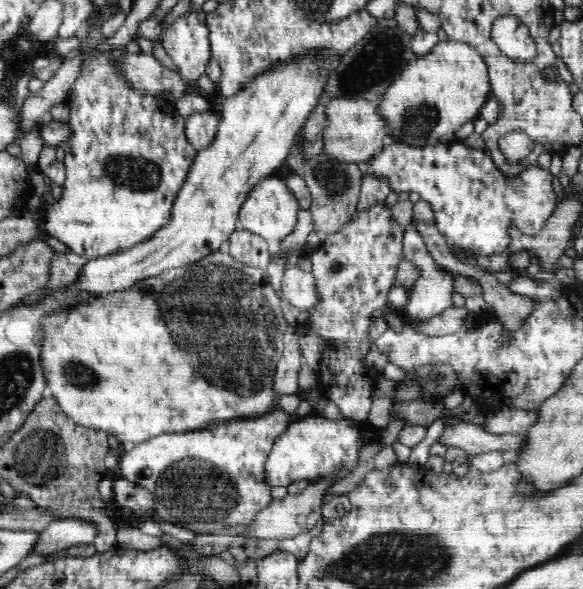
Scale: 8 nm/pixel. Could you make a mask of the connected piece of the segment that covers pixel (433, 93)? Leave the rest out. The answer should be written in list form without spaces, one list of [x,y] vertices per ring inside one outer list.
[[[450,39],[438,42],[428,54],[408,64],[382,96],[381,110],[392,127],[392,138],[388,142],[406,142],[408,146],[412,146],[413,143],[434,146],[439,143],[439,138],[442,136],[453,136],[464,122],[473,122],[478,118],[482,107],[492,96],[491,92],[491,79],[486,60],[476,48],[472,47],[472,44]]]

